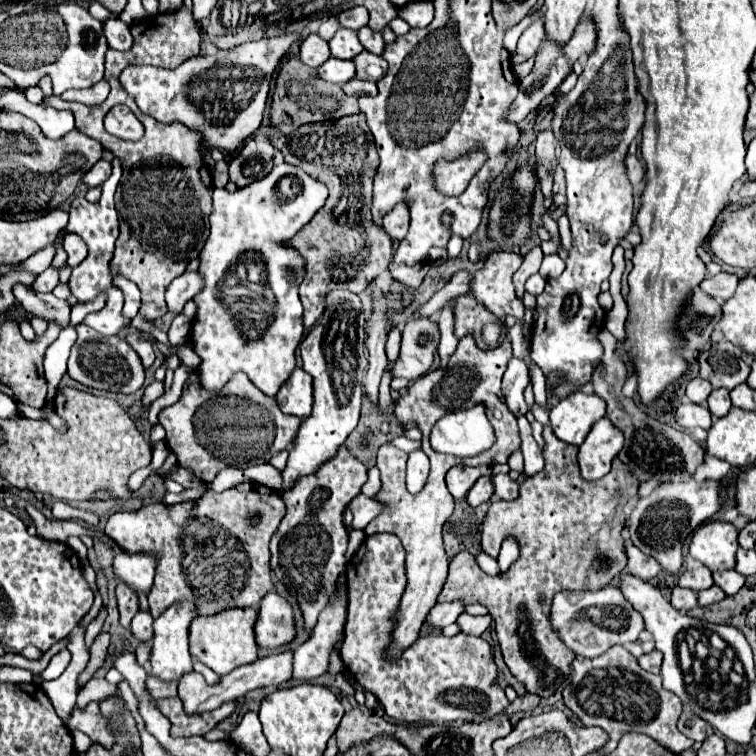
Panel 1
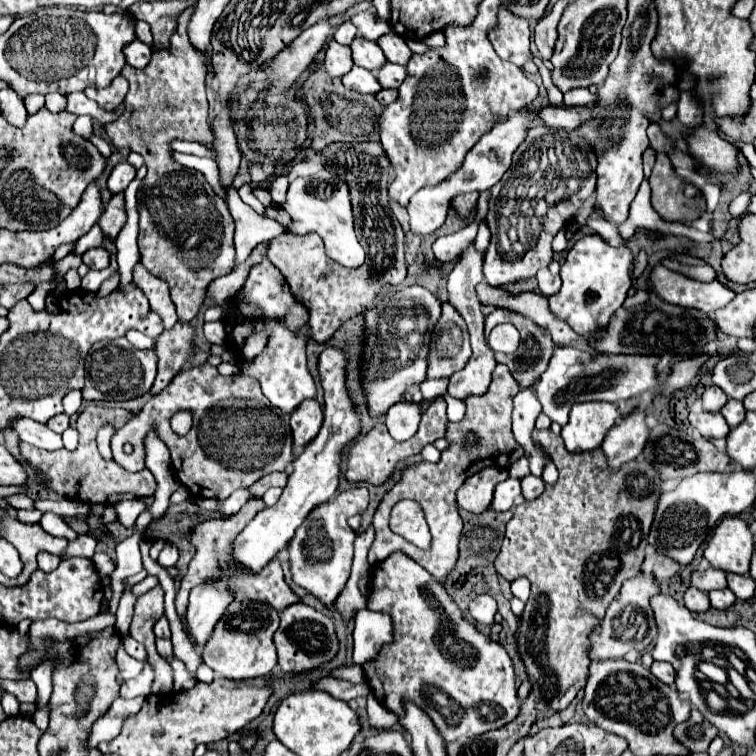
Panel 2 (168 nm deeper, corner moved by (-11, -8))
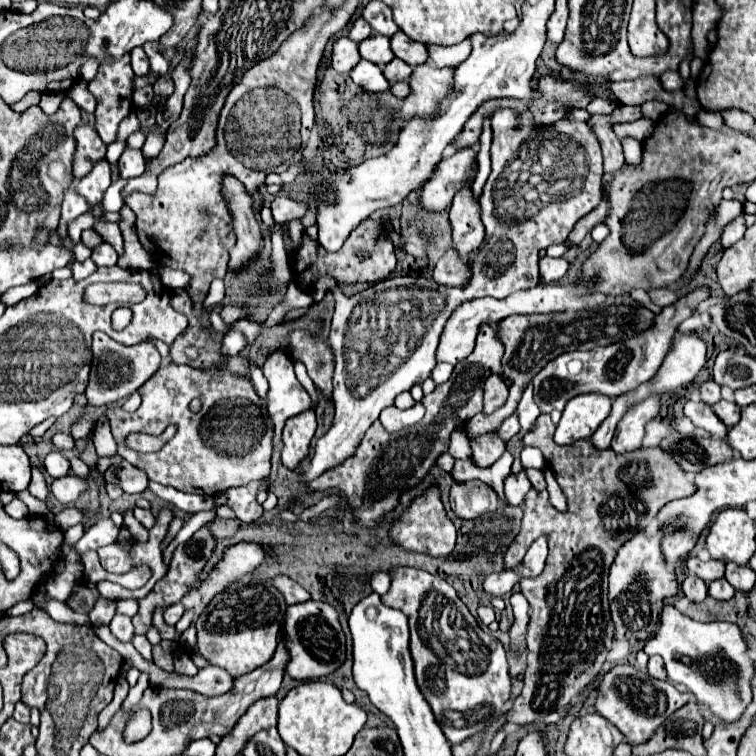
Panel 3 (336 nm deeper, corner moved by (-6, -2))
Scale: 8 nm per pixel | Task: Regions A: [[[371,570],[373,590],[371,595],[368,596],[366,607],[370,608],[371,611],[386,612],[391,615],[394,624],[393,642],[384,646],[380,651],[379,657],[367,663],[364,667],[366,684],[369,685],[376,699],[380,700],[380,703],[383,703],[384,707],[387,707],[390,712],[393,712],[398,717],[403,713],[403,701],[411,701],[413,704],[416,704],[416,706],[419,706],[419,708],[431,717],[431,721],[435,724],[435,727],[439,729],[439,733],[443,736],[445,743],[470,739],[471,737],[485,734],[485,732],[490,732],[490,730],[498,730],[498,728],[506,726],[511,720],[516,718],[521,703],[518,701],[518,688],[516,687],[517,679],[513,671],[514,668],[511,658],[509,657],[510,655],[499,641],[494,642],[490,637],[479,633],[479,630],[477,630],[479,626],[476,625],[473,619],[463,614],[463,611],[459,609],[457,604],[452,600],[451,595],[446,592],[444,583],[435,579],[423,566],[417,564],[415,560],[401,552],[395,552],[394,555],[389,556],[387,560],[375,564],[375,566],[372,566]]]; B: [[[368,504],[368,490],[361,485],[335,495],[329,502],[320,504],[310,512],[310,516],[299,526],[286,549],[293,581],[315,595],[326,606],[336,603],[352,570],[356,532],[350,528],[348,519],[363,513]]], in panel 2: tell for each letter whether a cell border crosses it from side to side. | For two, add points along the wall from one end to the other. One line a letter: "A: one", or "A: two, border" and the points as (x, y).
A: one
B: one

